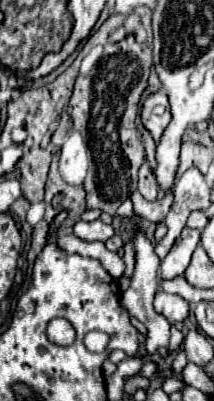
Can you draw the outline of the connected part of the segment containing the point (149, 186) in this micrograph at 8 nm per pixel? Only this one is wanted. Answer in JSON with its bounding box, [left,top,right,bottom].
[138,163,158,201]

